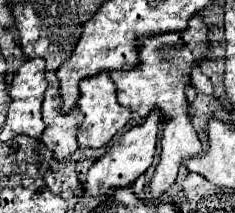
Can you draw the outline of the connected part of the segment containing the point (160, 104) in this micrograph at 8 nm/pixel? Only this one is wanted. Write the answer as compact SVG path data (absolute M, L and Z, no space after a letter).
M193 16L185 30L181 32L167 32L161 36L147 36L139 44L139 64L131 70L117 70L109 72L111 80L117 86L117 100L121 106L131 108L139 116L147 116L153 108L159 108L165 118L165 132L161 140L161 160L155 168L151 180L151 196L161 196L177 178L177 170L183 160L201 154L201 142L191 126L191 118L187 114L187 98L185 86L189 82L191 66L199 62L203 54L207 54L207 26L203 18Z

